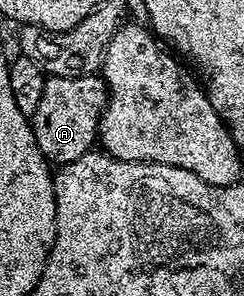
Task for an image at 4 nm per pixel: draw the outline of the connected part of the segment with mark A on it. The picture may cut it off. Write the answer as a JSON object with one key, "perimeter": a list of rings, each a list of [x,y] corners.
{"perimeter":[[[100,75],[49,76],[40,95],[31,123],[35,142],[50,165],[60,166],[83,158],[98,143],[97,127],[109,101],[109,89]]]}

